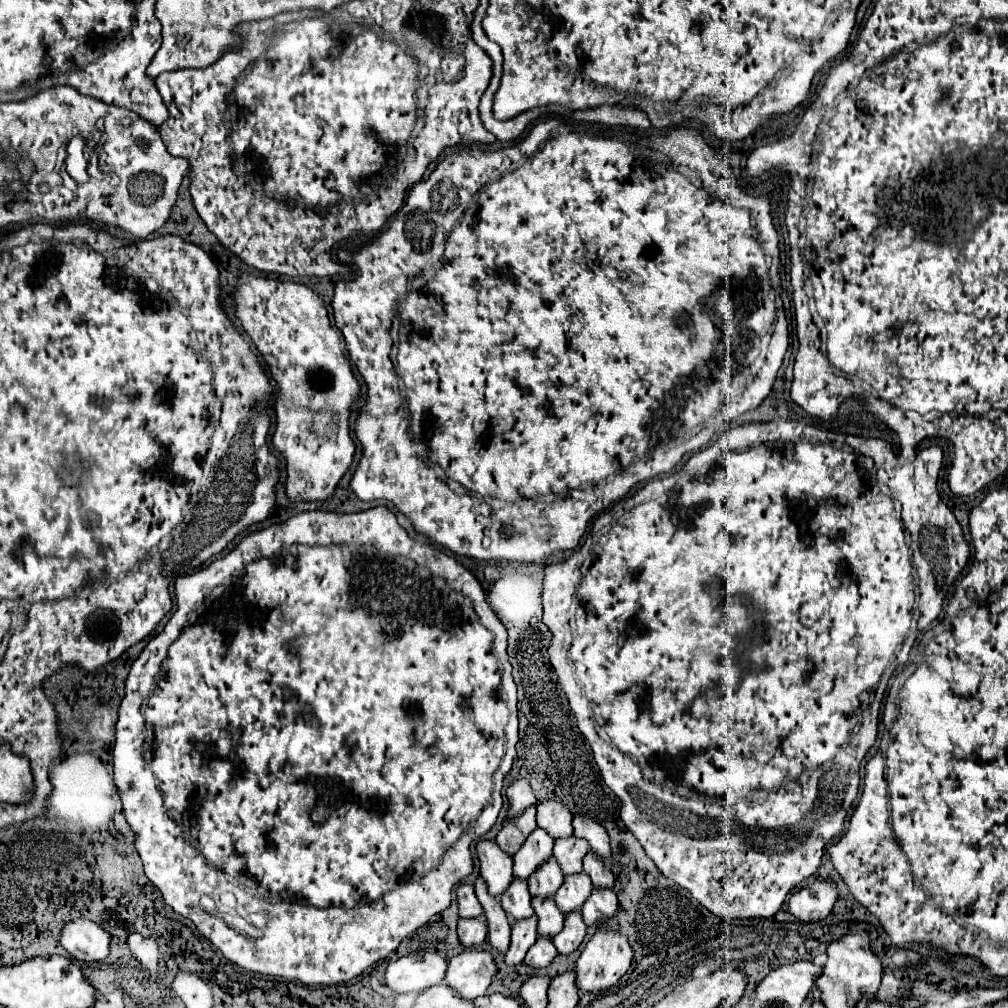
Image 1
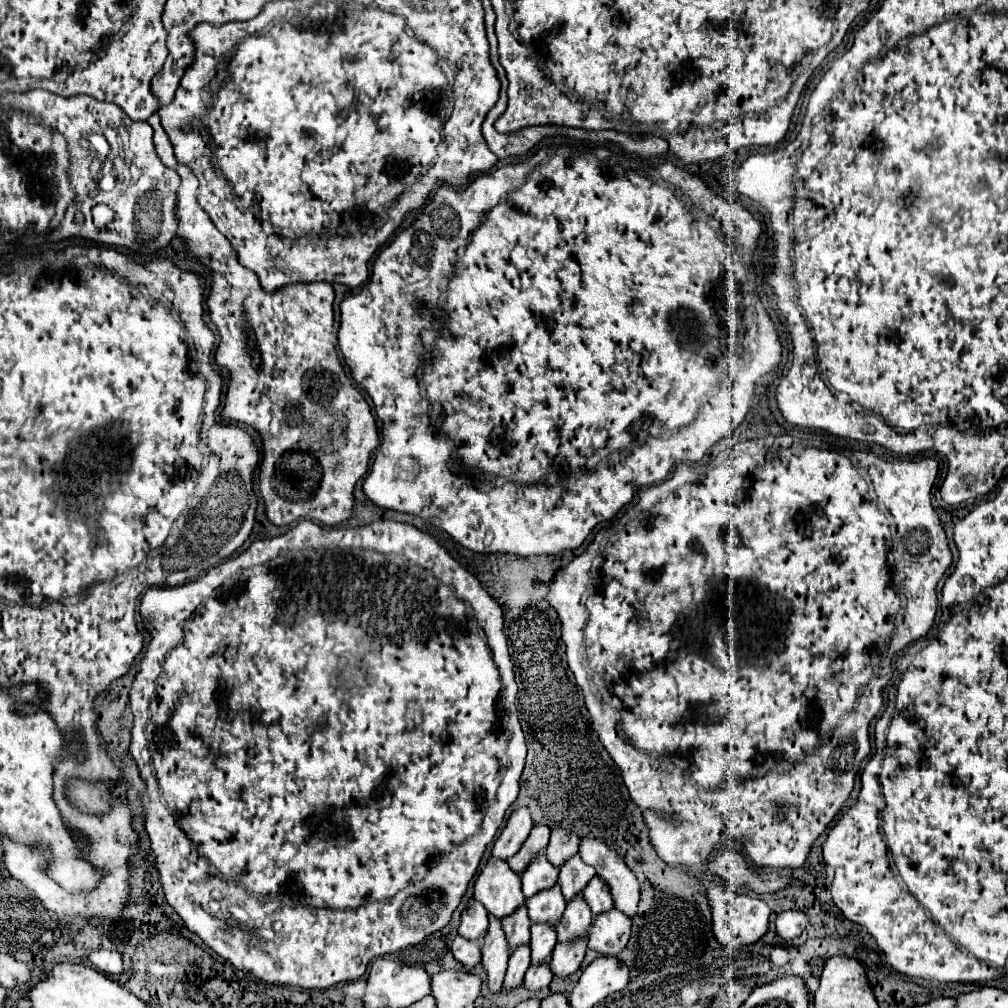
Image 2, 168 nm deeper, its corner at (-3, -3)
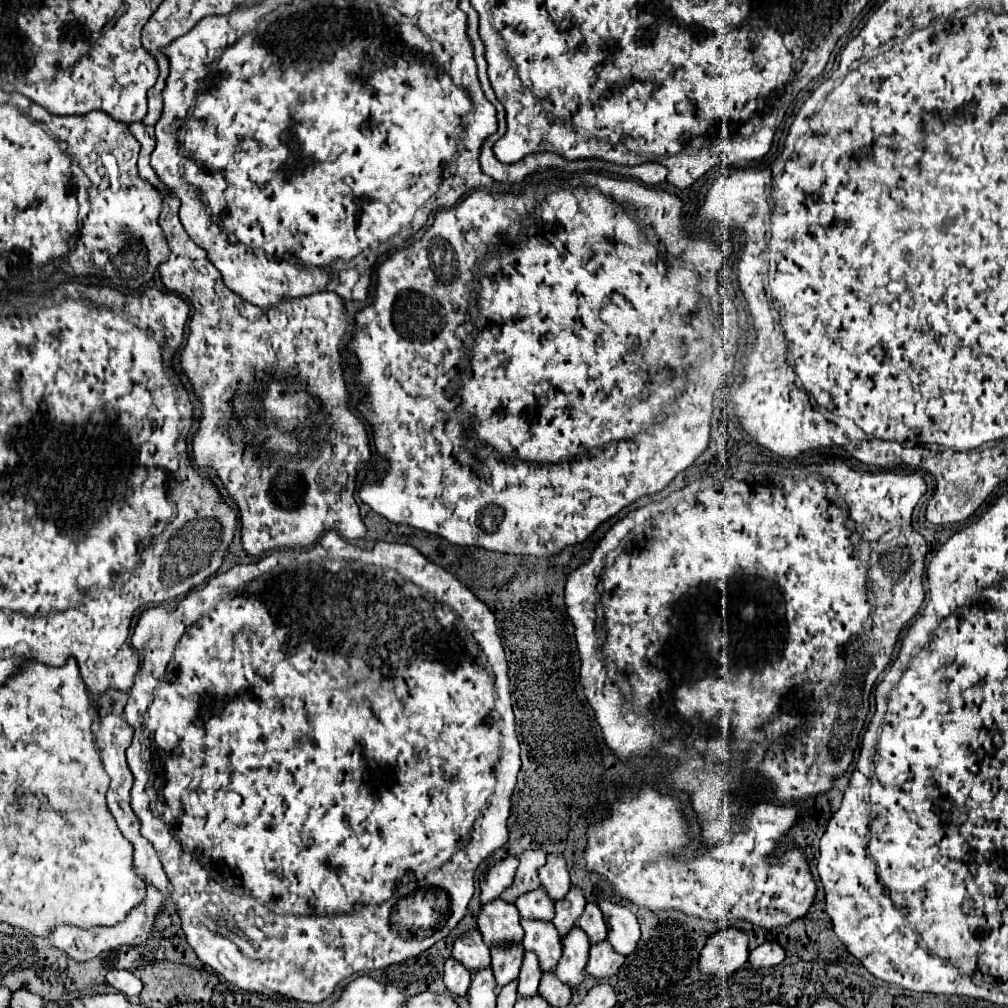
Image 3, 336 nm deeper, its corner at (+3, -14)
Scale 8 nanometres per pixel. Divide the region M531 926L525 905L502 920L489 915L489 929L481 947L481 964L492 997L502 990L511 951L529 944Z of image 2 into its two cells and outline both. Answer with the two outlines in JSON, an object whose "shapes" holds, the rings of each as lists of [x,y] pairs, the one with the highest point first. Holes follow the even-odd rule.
{"shapes":[[[[522,905],[519,910],[512,912],[512,915],[504,917],[501,920],[501,926],[502,930],[504,930],[509,951],[514,951],[517,947],[529,944],[532,923],[528,918],[525,905]]],[[[489,915],[489,929],[482,941],[481,964],[486,971],[486,983],[492,997],[500,993],[506,976],[508,960],[511,955],[502,930],[501,920]]]]}

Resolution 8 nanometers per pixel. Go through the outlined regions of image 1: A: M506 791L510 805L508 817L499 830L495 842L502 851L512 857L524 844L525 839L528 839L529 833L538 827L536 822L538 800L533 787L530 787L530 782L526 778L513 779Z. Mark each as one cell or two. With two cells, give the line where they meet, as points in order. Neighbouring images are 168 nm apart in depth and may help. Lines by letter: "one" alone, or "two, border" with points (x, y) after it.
A: two, border (535, 805), (529, 805), (514, 817), (508, 817)

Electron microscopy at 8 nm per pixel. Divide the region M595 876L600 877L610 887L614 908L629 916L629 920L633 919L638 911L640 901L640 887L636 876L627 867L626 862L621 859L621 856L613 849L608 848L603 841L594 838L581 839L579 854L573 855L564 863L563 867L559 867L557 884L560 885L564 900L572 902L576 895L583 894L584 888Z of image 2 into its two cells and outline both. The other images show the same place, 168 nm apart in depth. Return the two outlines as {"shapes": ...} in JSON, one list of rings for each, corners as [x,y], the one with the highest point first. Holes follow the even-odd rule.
{"shapes":[[[[594,838],[581,839],[579,855],[584,863],[595,869],[596,876],[610,887],[614,908],[629,916],[629,920],[633,919],[638,911],[640,887],[621,856],[603,841]]],[[[573,855],[559,867],[557,884],[560,885],[562,896],[567,902],[572,902],[576,895],[583,894],[590,880],[596,876],[596,871],[591,865],[584,863],[580,855]]]]}

